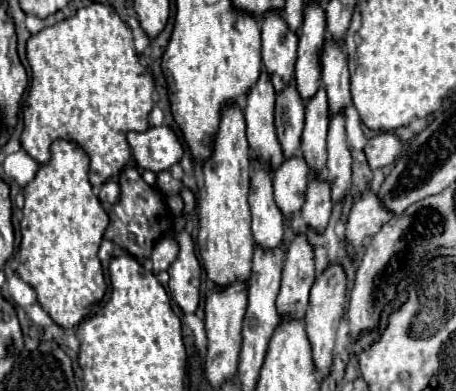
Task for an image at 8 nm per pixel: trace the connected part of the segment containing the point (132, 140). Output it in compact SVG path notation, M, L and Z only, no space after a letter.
M167 126L149 128L145 132L129 132L127 142L139 168L155 174L169 170L183 156L183 146L175 132Z

